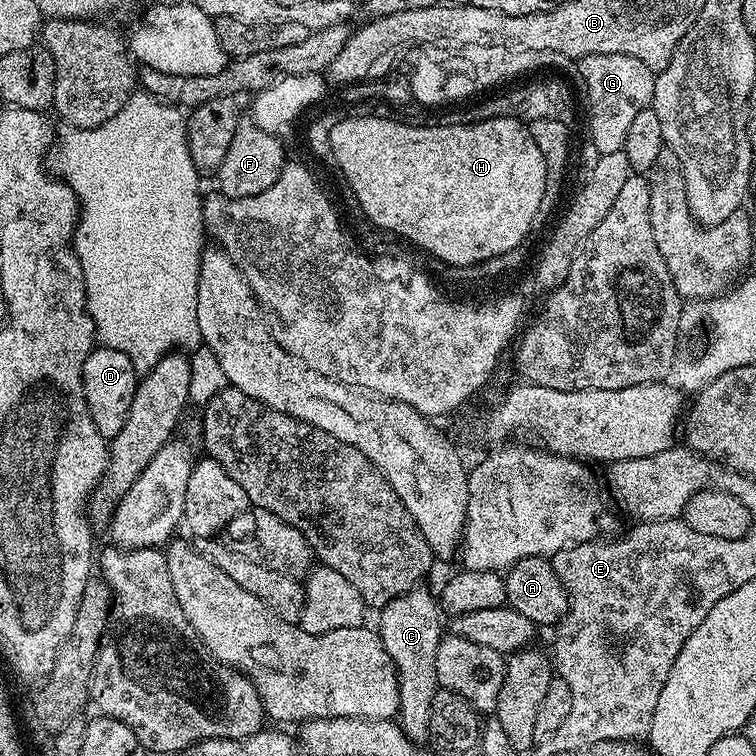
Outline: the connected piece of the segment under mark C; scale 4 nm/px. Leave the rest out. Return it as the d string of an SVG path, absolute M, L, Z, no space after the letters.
M425 586L412 588L406 594L394 598L385 608L379 609L380 625L378 631L386 654L394 662L398 678L398 698L400 711L398 723L410 739L417 742L428 740L430 730L430 706L434 702L436 689L440 687L436 677L438 646L442 639L440 632L440 601Z

